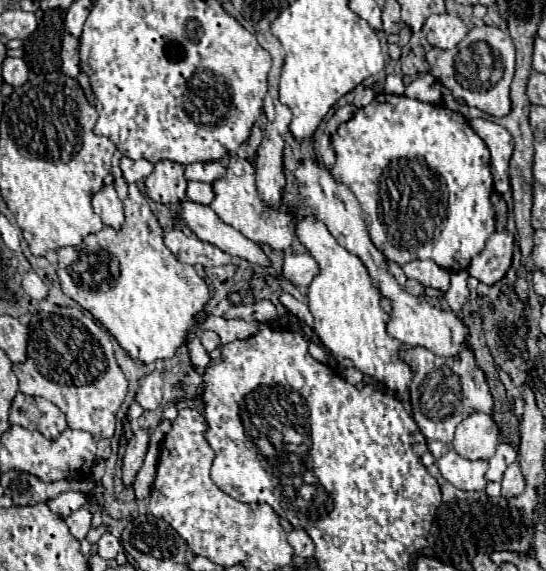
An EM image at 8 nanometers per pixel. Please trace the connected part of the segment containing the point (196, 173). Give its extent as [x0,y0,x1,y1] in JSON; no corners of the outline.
[186,162,224,182]

